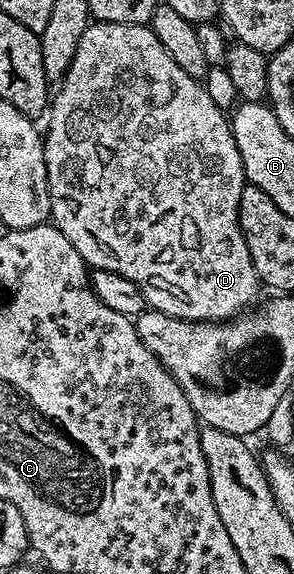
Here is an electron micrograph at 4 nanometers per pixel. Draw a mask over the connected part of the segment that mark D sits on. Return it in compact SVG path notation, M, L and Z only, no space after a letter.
M91 22L84 29L72 63L56 88L58 92L55 95L53 92L48 103L50 124L44 127L42 144L50 190L50 219L54 226L64 233L64 237L68 237L68 241L72 241L72 245L76 245L76 253L80 253L80 257L91 268L128 277L128 281L132 281L140 293L144 293L147 304L153 310L197 323L221 323L238 317L257 297L260 284L248 253L248 245L244 241L244 233L238 224L240 193L248 184L227 112L218 107L212 97L208 97L205 86L199 80L188 77L188 73L184 73L184 69L180 69L180 65L168 57L168 49L160 45L160 37L156 37L148 25L141 27Z

